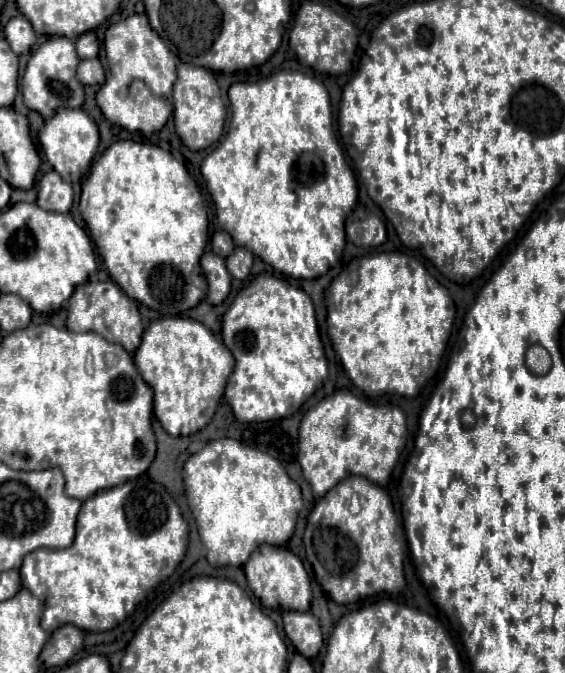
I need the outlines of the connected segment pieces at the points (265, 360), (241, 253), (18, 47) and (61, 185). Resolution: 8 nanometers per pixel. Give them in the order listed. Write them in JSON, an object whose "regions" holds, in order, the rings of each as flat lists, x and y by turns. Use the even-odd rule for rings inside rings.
{"regions":[[[258,274,236,294,232,306,222,318,222,340,236,358,236,368,232,372,232,380,226,384,224,396,240,422,268,422,292,416,328,376,326,356,318,336,318,324,310,296,302,288,296,288,272,274]],[[236,248,236,252,232,252,232,256,228,256,226,260,226,268,228,272,238,278,238,280,244,280,248,274,250,274,250,266,252,266,252,260,254,260,254,254,248,250,248,248]],[[24,16,12,18,6,24,4,32,6,32,6,40,10,42,10,46,16,54,26,54,30,50,30,46,36,42,36,32,32,30,32,24]],[[54,170,44,174,38,182,36,204,50,212,68,212,72,208,72,184,64,182]]]}

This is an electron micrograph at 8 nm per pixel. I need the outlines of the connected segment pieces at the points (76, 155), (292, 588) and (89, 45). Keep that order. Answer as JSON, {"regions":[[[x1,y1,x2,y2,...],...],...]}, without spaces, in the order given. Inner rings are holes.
{"regions":[[[60,108,60,112,56,112,56,116,48,118,38,134,40,146,48,158,48,162,52,164,52,168,68,182,74,182,76,176,84,176,90,170,92,158,98,150,98,142,100,142,100,132,96,122,82,110,82,108]],[[262,544,256,552,252,552,250,560,244,564,244,572,248,578,248,586,260,598,266,608,276,610,308,610,310,608,310,580,304,570,302,560,284,546]],[[86,32,82,36,78,36,76,40,76,52,80,56,80,60,86,58,96,58,98,56,98,40,94,32]]]}

